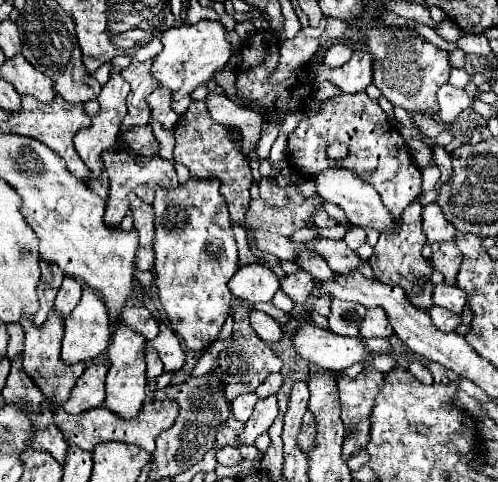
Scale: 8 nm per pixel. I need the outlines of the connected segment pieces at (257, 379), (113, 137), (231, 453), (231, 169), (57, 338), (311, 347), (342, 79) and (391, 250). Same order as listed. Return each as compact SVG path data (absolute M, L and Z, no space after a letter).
M244 302L242 306L236 308L236 312L234 312L234 332L232 332L234 342L218 354L216 364L210 370L214 374L218 374L218 378L222 378L224 388L226 388L226 396L230 400L234 400L238 394L254 392L264 382L264 378L268 374L282 370L282 360L252 330L252 326L248 322L248 310L250 308L252 308L252 304L248 304L248 302Z
M114 74L110 76L110 80L104 84L102 92L100 92L97 100L99 102L99 112L92 118L92 126L90 128L80 128L78 134L74 136L74 148L78 152L78 156L82 158L82 162L90 168L90 178L100 178L104 174L104 164L102 164L102 158L100 154L106 150L106 148L112 148L118 140L118 132L120 132L120 126L122 126L122 118L126 116L126 96L130 92L130 86L128 82L120 76L120 74Z
M224 446L224 448L220 448L220 450L216 452L216 460L218 460L218 464L222 464L222 466L236 466L236 464L242 460L242 456L240 456L238 448Z
M194 100L186 114L180 116L178 126L174 128L174 136L176 136L176 146L174 146L174 162L180 162L184 166L188 166L190 174L200 178L200 176L214 176L220 180L222 186L222 196L226 198L228 210L230 210L230 218L236 224L242 224L244 212L248 208L250 202L250 184L252 184L252 174L250 174L250 164L242 152L242 134L238 128L224 126L212 120L206 102L204 100Z
M50 310L46 322L42 326L36 326L34 320L30 316L22 316L20 324L24 328L26 334L26 342L24 342L24 352L22 352L22 364L24 370L30 374L30 378L34 378L34 382L42 388L42 394L52 398L52 408L56 410L58 406L62 406L62 402L68 398L74 382L80 378L80 374L84 372L84 364L76 362L72 366L64 364L60 358L60 342L62 342L62 314L58 314L58 310Z
M302 322L290 342L302 358L322 370L342 372L356 362L370 360L370 350L366 350L358 338L338 336L328 328L314 326L312 322Z
M356 48L352 58L338 68L330 68L325 64L316 64L316 67L313 65L310 67L310 77L314 82L330 80L348 94L360 92L372 84L372 54L368 50Z
M416 198L414 202L410 202L406 206L406 210L400 214L400 218L394 220L392 230L384 230L378 238L378 244L374 246L374 254L370 258L370 266L376 274L376 280L380 282L388 282L394 286L402 286L406 290L406 294L410 296L410 300L422 308L428 310L432 306L432 284L430 284L430 276L432 276L432 268L426 262L426 258L422 256L422 248L426 244L426 234L422 230L422 212L424 206L418 202L420 198Z

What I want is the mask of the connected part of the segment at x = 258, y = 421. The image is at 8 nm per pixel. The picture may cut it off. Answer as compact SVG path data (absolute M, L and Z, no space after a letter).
M268 396L268 398L260 398L250 420L244 424L244 432L240 434L240 442L244 444L254 444L254 440L268 432L270 424L274 422L274 418L278 416L278 398L276 396Z

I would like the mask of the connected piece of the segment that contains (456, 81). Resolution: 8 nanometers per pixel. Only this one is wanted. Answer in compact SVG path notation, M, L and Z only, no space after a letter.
M452 68L452 70L450 70L450 80L448 80L448 82L454 84L456 88L468 88L470 76L468 76L466 70L462 70L462 68Z

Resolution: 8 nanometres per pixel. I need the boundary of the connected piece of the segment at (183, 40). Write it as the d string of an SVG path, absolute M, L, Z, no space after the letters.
M200 20L196 24L184 22L180 26L172 26L166 30L166 34L162 34L162 44L164 50L154 58L152 76L158 78L164 88L172 90L174 100L194 92L196 86L206 82L232 56L232 44L226 38L226 28L216 20Z

